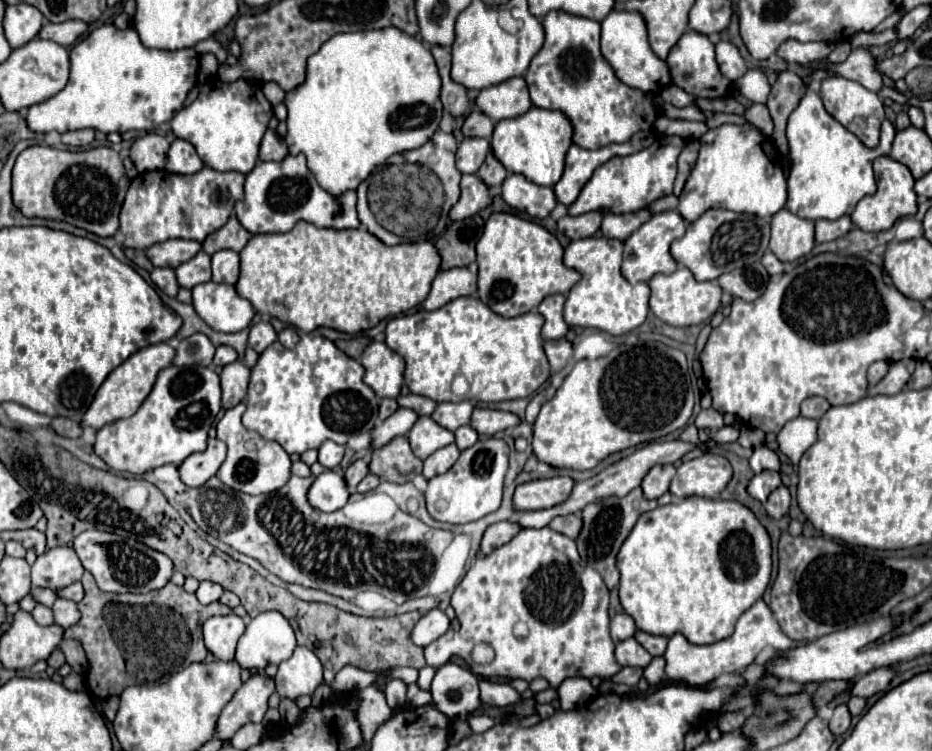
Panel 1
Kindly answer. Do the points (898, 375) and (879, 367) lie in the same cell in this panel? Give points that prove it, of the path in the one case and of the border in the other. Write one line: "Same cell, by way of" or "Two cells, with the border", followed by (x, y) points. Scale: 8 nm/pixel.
Two cells, with the border (868, 387), (873, 387), (874, 385), (877, 385), (886, 376), (886, 373), (888, 373), (890, 368), (890, 363)

